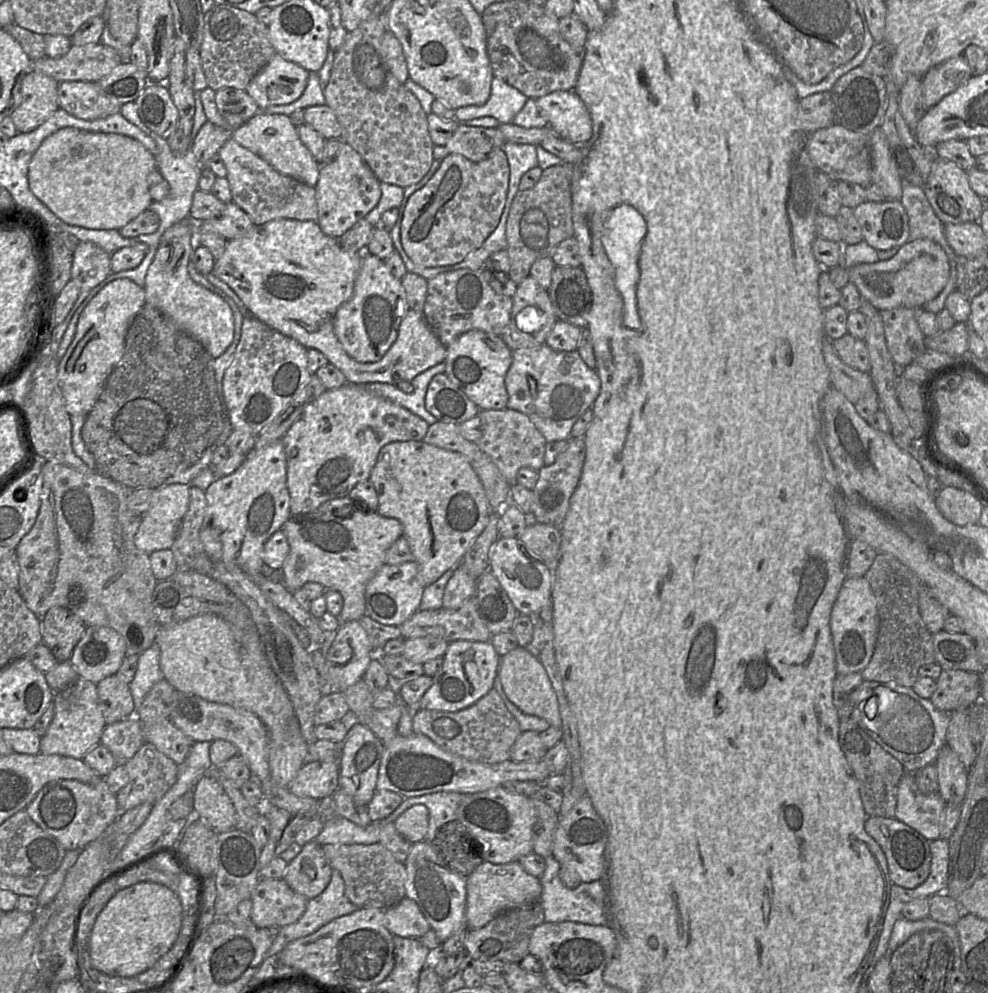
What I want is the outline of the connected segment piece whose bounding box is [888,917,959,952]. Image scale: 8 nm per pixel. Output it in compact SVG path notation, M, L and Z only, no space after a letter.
M899 917L895 922L891 936L888 941L888 951L894 952L899 946L905 943L912 935L923 930L939 930L959 943L958 934L954 926L936 922L930 917L918 921L910 921Z

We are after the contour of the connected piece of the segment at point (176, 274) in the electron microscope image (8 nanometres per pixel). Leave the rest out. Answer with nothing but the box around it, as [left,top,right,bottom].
[145,217,234,358]

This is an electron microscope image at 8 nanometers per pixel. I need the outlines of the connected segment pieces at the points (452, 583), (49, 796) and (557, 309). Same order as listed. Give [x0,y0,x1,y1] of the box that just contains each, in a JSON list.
[[442,564,477,610],[26,777,119,850],[547,267,592,328]]

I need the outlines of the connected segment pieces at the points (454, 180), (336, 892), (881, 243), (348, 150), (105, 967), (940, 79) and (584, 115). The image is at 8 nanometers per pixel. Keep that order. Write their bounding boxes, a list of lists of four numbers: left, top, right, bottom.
[[401,148,509,267],[266,869,359,956],[853,200,909,251],[315,143,381,238],[89,882,182,977],[922,54,971,111],[536,90,591,145]]

